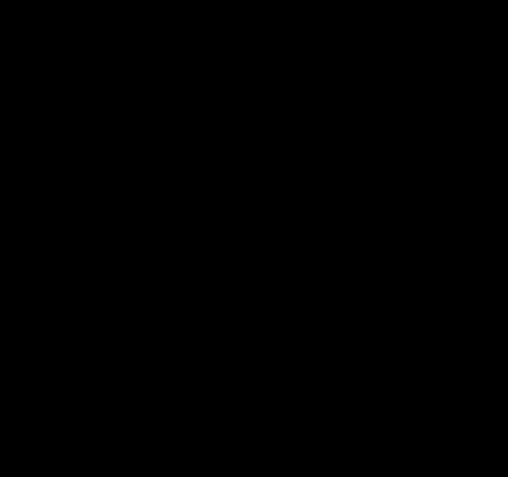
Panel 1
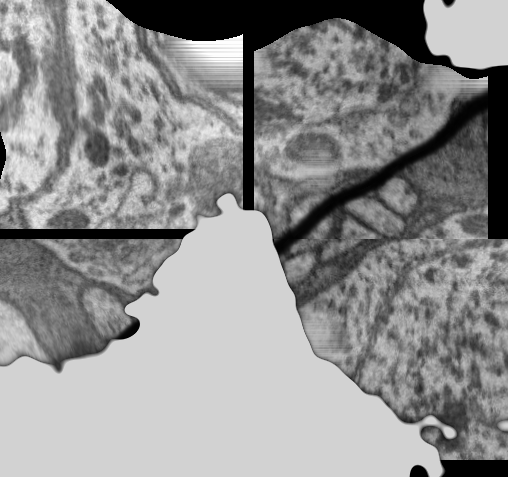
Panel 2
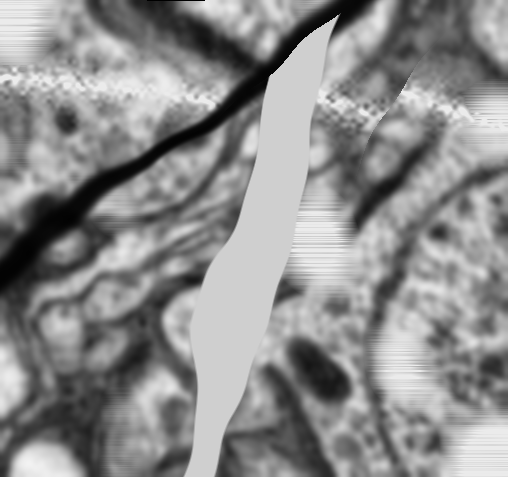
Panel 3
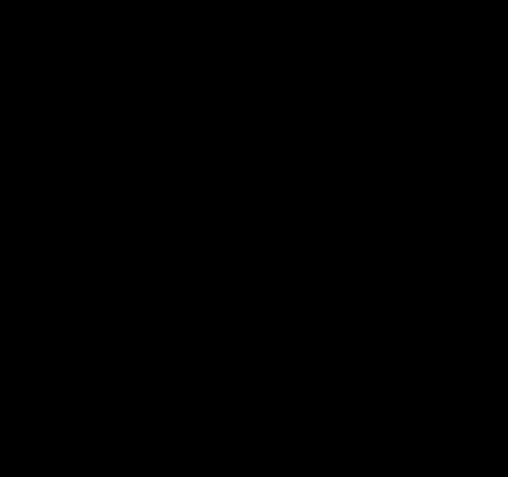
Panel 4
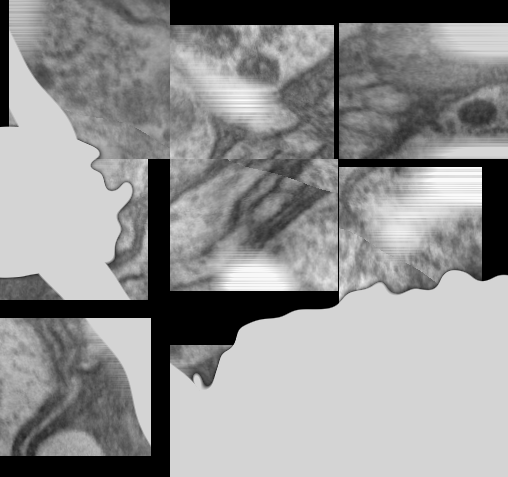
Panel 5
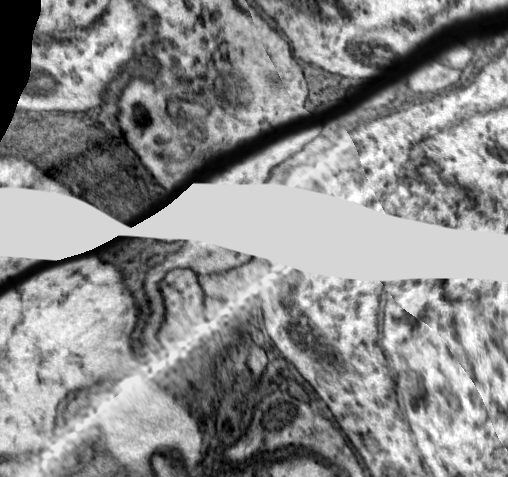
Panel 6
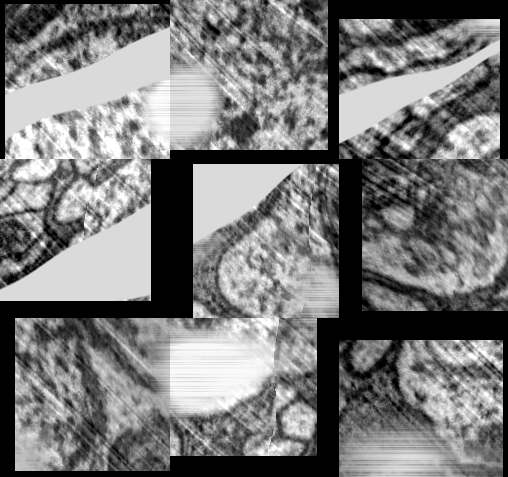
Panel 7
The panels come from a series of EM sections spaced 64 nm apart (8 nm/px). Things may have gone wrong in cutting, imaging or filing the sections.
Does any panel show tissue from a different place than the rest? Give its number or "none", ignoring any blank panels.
none

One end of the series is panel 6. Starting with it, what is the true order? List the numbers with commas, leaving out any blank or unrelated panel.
6, 5, 2, 3, 7

